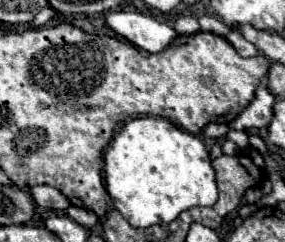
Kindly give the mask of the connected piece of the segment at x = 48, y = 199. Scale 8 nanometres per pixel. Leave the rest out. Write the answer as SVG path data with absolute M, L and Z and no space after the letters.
M36 185L30 189L30 195L36 205L44 209L54 209L54 211L64 211L70 207L70 201L54 187L50 185Z

